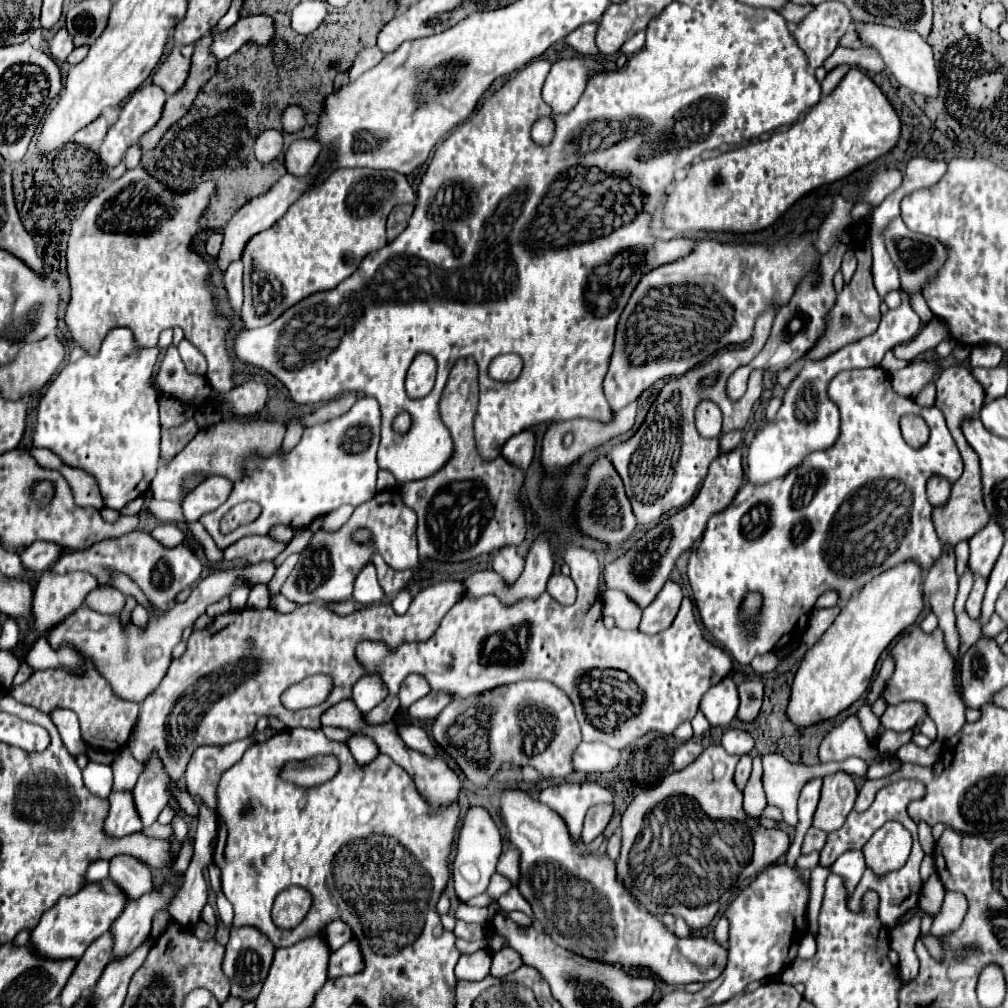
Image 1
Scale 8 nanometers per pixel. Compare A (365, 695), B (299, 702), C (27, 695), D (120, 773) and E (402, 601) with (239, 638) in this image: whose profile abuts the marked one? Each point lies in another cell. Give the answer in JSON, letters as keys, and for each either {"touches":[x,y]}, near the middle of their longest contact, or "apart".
{"A":{"touches":[357,682]},"B":{"touches":[300,681]},"C":{"touches":[135,725]},"D":{"touches":[133,756]},"E":{"touches":[395,612]}}

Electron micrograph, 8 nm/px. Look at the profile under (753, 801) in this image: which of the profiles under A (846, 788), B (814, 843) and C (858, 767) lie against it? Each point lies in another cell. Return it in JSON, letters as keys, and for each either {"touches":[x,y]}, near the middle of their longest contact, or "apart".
{"A":"apart","B":"apart","C":{"touches":[761,781]}}

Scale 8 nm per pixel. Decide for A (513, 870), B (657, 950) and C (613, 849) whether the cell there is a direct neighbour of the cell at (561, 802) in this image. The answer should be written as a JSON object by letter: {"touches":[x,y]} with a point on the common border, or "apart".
{"A":"apart","B":{"touches":[559,817]},"C":"apart"}

